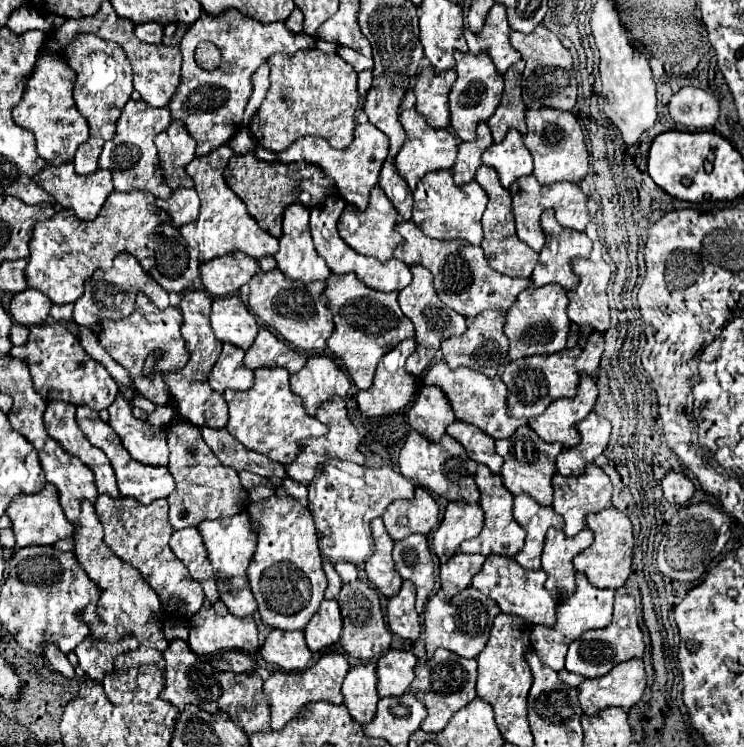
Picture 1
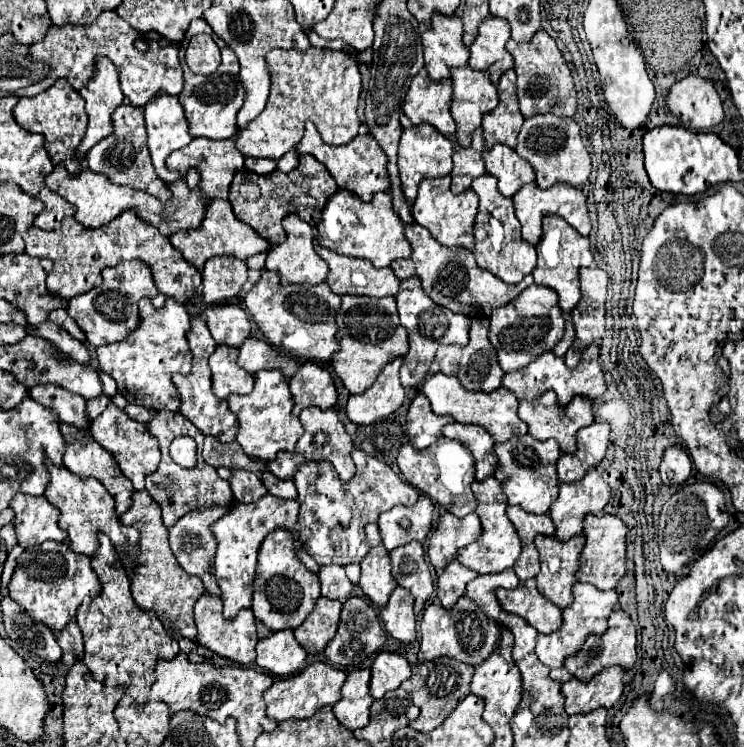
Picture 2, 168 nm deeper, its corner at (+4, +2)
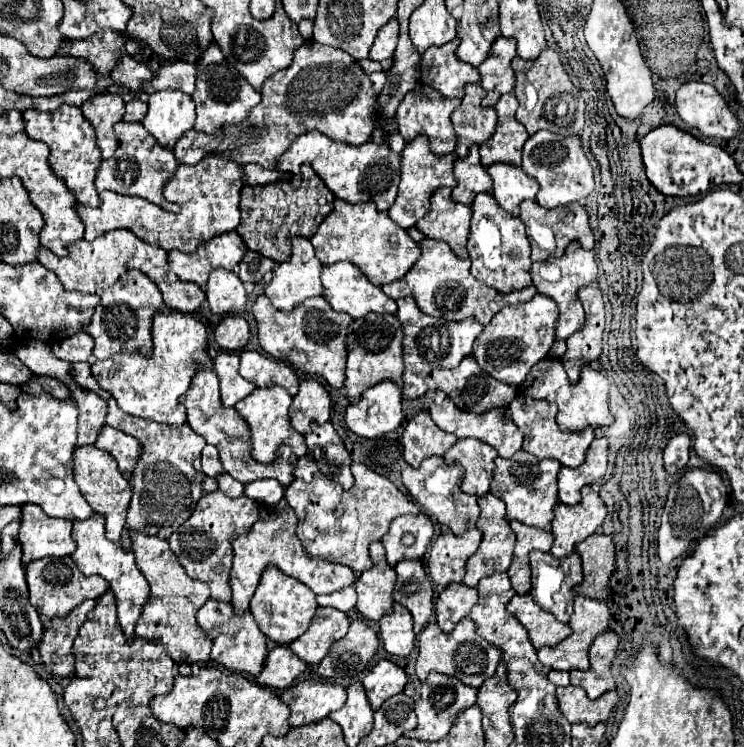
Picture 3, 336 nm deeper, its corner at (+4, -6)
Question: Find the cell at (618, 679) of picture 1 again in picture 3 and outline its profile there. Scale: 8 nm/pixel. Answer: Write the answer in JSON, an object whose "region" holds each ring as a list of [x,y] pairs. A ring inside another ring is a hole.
{"region":[[[575,685],[557,687],[559,711],[571,723],[587,723],[587,725],[605,723],[613,707],[617,705],[617,701],[619,701],[617,691],[607,691],[597,701],[593,701],[587,697],[587,693],[581,687],[575,687]]]}

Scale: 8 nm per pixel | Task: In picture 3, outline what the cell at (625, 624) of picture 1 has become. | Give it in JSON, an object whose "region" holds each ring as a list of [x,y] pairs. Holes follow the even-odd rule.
{"region":[[[607,629],[595,637],[589,649],[591,667],[587,671],[571,671],[571,683],[585,689],[591,699],[599,699],[603,693],[615,689],[615,679],[611,675],[611,663],[615,661],[619,649],[619,637],[615,631]]]}

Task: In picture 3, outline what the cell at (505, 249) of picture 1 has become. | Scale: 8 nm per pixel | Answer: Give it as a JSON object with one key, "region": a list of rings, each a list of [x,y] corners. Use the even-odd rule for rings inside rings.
{"region":[[[479,193],[471,205],[471,233],[469,233],[469,257],[471,257],[471,275],[497,289],[499,293],[511,293],[531,285],[531,259],[529,259],[529,239],[525,235],[525,225],[519,217],[509,215],[499,207],[491,193]]]}

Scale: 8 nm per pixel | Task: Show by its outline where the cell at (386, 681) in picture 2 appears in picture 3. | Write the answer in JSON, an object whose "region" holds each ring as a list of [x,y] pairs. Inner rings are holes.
{"region":[[[379,661],[363,679],[363,687],[371,703],[371,709],[377,711],[385,699],[401,693],[405,689],[405,683],[407,675],[401,667],[397,667],[391,661]]]}

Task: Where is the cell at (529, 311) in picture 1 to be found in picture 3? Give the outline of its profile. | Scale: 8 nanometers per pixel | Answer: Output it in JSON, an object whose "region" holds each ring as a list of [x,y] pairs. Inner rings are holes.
{"region":[[[535,295],[531,301],[521,305],[503,307],[491,323],[483,329],[483,333],[473,343],[473,357],[479,367],[491,375],[493,379],[521,387],[527,373],[535,363],[549,355],[551,345],[555,343],[555,319],[557,319],[555,301],[545,295]]]}

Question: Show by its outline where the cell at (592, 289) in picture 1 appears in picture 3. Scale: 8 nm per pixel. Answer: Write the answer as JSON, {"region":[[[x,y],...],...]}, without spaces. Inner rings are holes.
{"region":[[[581,287],[579,301],[585,309],[585,327],[567,339],[567,351],[561,357],[569,381],[575,385],[579,383],[579,373],[583,365],[595,361],[601,355],[601,339],[605,329],[605,309],[599,287]]]}

